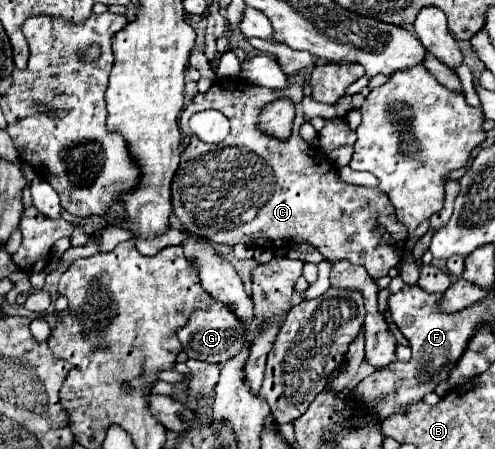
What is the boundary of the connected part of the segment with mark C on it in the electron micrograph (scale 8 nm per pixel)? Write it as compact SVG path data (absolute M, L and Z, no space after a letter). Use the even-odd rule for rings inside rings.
M304 68L288 78L286 90L254 86L240 78L216 80L208 92L198 94L186 106L180 120L214 108L230 120L232 128L218 144L192 138L186 146L172 180L174 214L186 232L216 244L288 250L292 244L308 242L330 262L348 260L364 266L372 278L388 276L388 270L400 262L400 248L408 240L406 228L398 222L394 206L390 206L382 190L342 182L330 160L322 158L322 152L314 154L312 146L302 140L298 134L306 122L300 108L302 80ZM280 96L290 96L298 108L292 136L286 142L270 138L256 128L264 104ZM382 230L390 232L392 242L382 238Z

